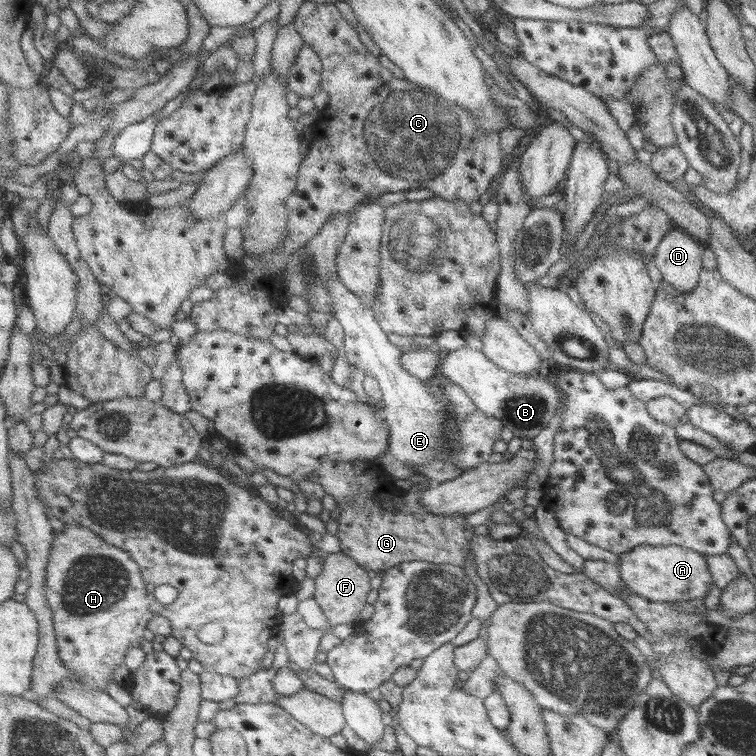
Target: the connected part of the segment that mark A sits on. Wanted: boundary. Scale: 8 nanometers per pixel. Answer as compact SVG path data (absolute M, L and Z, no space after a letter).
M639 544L636 549L620 555L618 571L627 588L642 598L652 602L681 602L693 598L704 599L711 584L714 584L704 555L672 544L671 546L651 546Z

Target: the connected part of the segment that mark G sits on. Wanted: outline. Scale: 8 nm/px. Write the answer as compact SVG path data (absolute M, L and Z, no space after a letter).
M329 461L320 470L316 470L309 480L320 483L328 495L334 496L341 507L339 538L342 541L343 553L354 558L362 567L376 573L386 572L404 562L425 561L440 564L466 567L466 555L470 548L474 528L468 525L466 515L437 515L431 513L420 503L419 493L407 493L397 488L387 475L374 462L341 462Z

